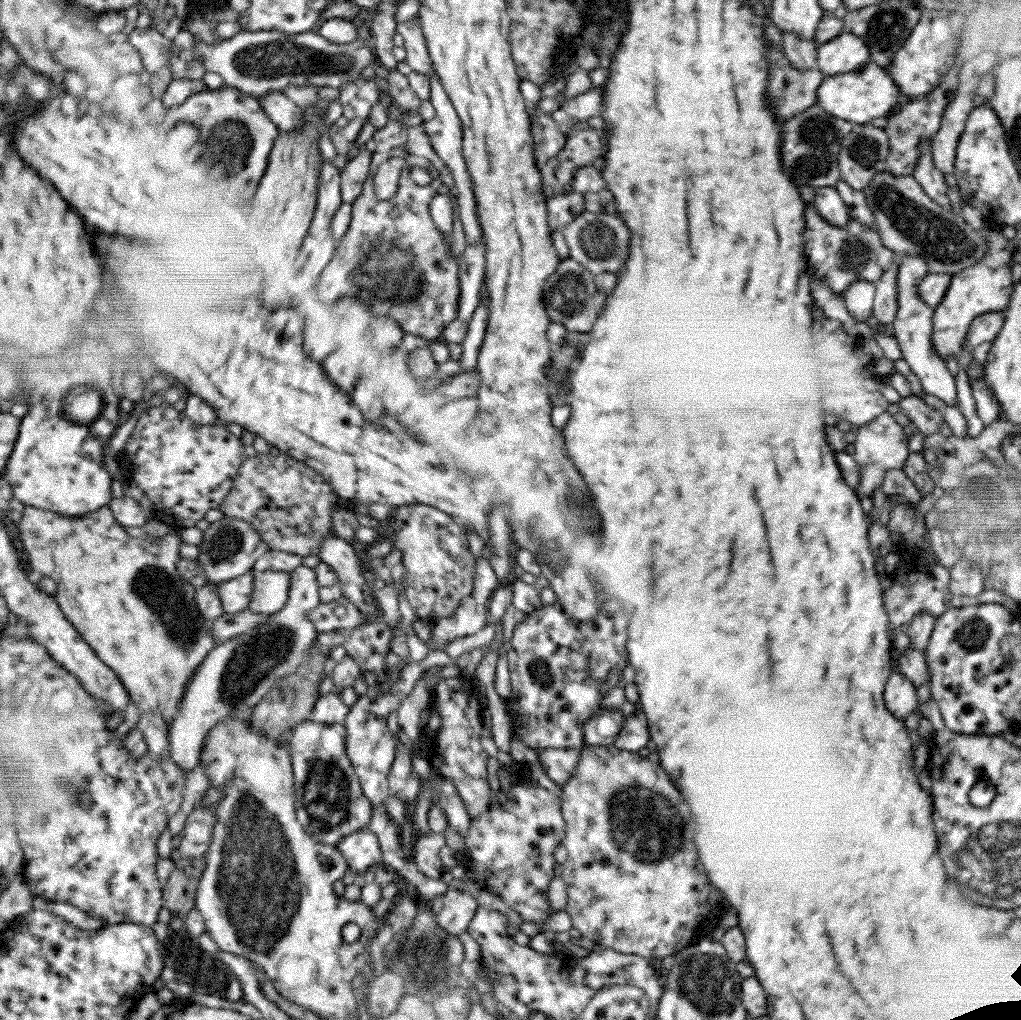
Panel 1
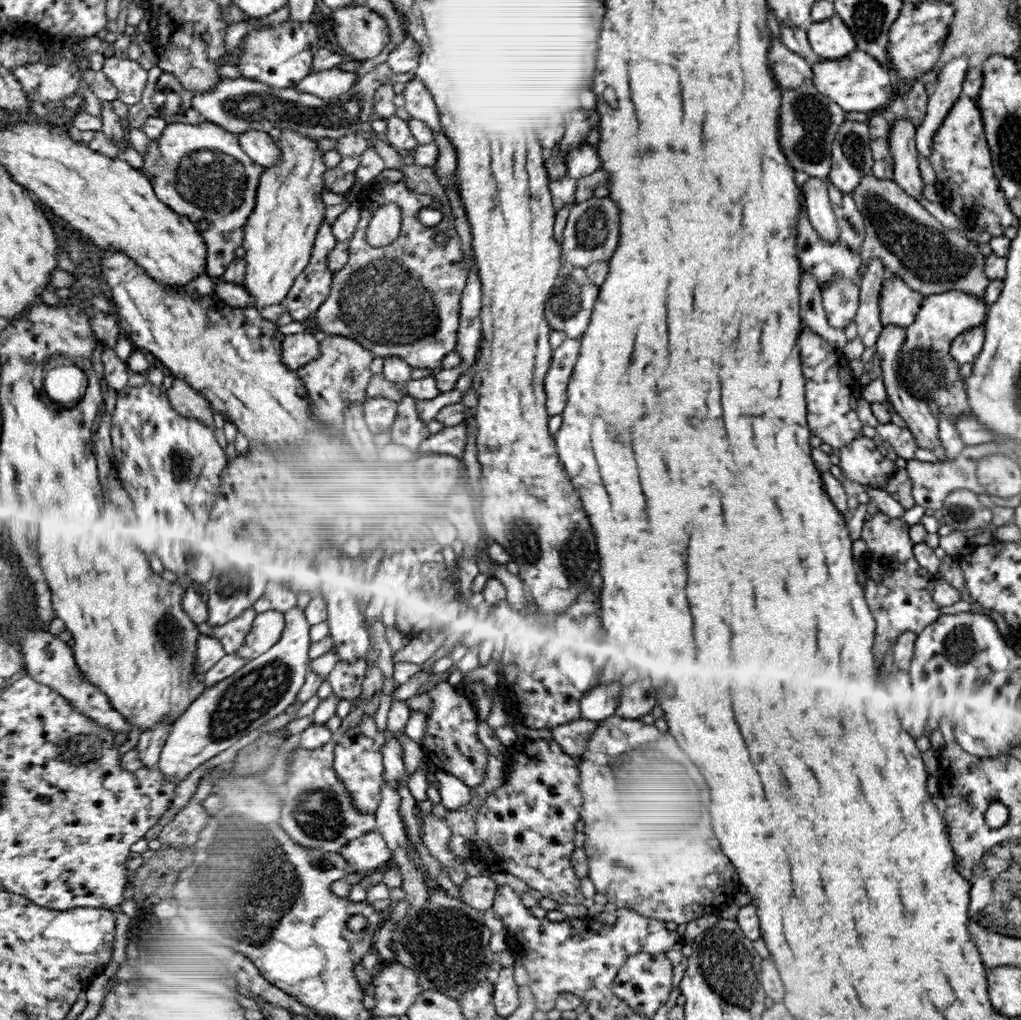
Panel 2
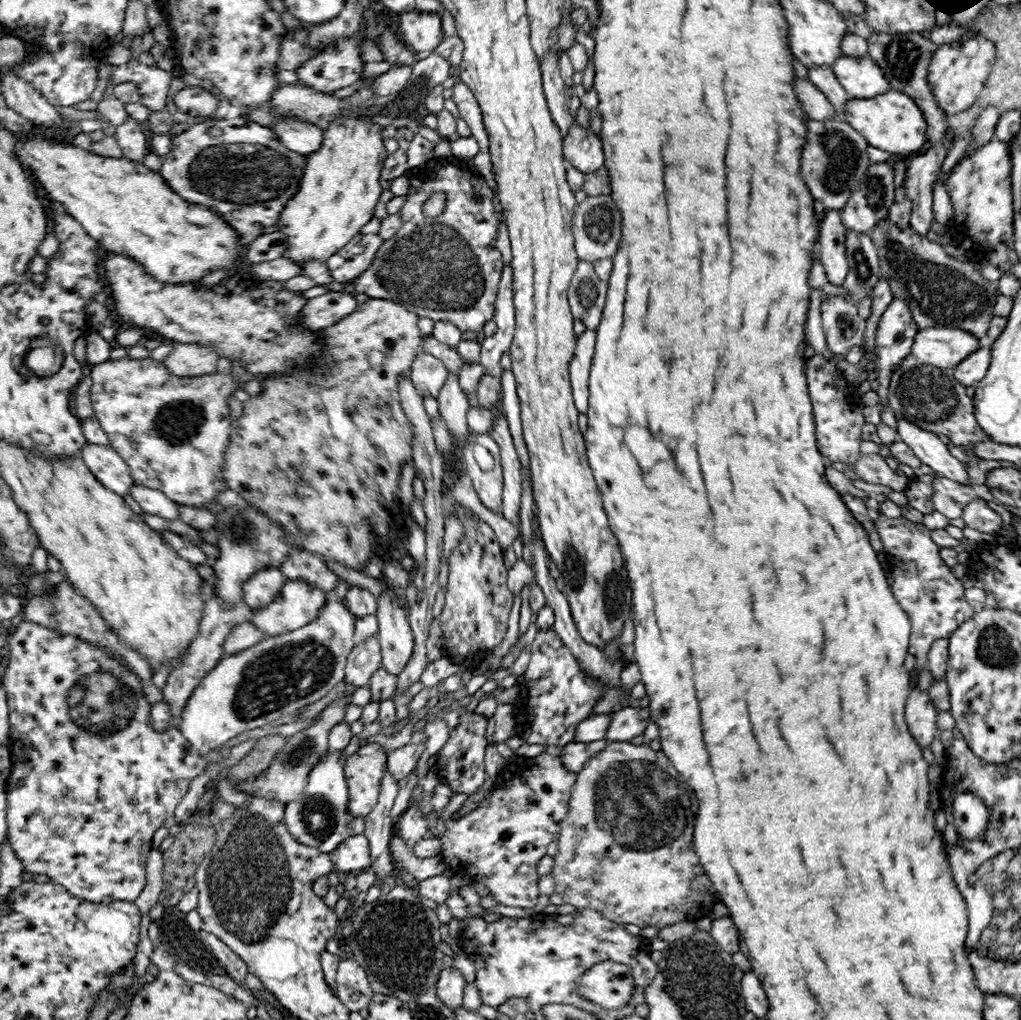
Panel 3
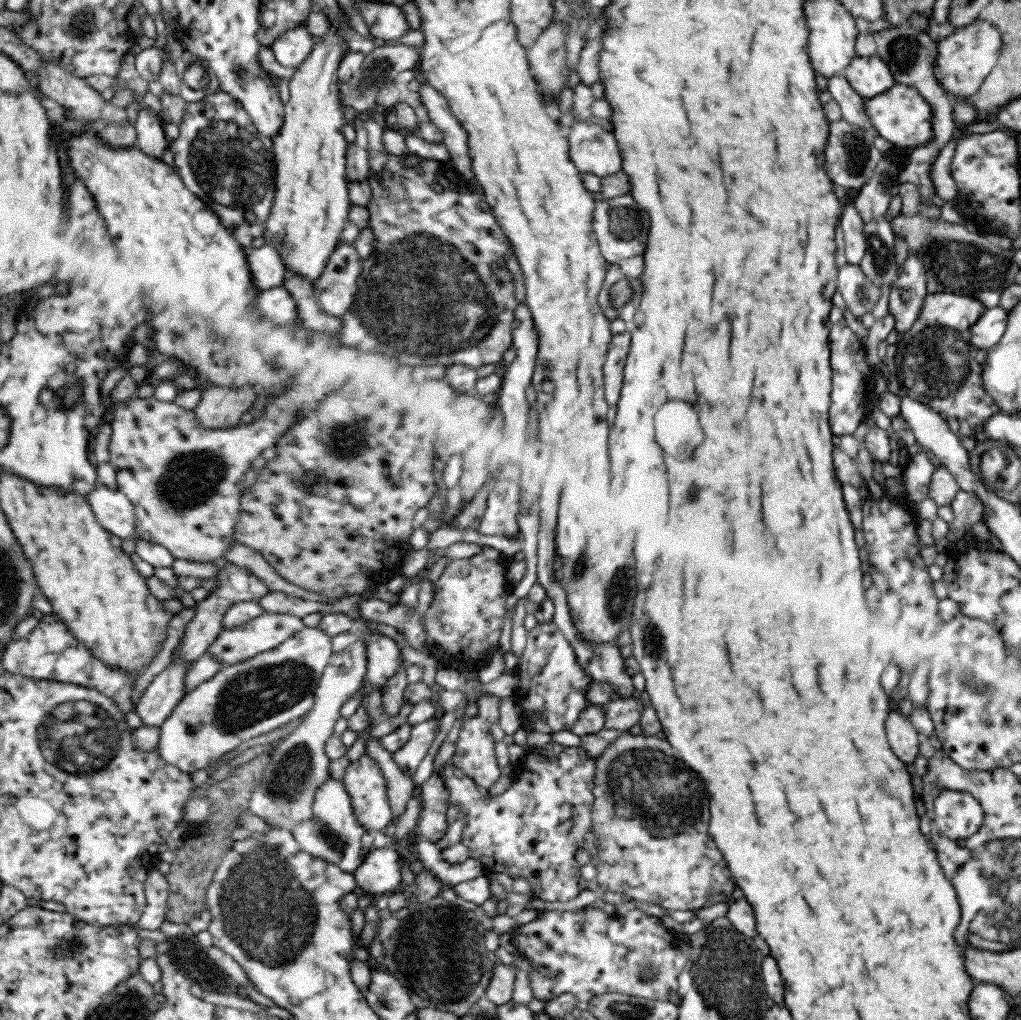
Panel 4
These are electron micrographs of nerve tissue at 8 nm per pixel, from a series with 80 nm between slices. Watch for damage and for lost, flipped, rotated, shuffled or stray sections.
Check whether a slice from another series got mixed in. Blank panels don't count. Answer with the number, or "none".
none

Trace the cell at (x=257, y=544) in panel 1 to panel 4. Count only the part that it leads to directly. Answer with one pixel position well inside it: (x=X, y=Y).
(x=238, y=584)

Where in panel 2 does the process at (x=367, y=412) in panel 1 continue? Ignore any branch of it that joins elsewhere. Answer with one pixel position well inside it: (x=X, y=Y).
(x=358, y=433)

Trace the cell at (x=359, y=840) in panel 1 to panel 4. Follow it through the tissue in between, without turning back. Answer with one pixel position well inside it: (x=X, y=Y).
(x=379, y=875)

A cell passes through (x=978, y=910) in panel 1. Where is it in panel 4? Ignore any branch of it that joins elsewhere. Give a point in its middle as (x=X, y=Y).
(x=1009, y=970)

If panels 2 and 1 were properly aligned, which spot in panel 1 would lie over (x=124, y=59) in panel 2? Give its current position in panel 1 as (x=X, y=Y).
(x=152, y=30)

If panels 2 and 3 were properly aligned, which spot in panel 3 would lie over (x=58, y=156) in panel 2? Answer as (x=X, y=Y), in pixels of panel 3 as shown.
(x=65, y=153)

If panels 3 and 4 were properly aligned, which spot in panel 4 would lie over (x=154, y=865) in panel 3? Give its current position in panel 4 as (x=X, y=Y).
(x=154, y=887)

